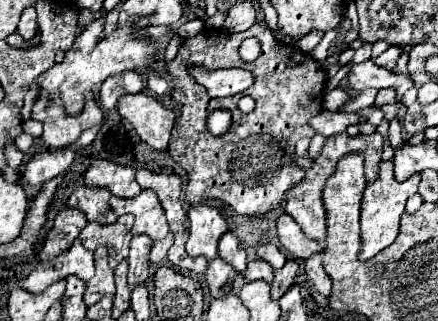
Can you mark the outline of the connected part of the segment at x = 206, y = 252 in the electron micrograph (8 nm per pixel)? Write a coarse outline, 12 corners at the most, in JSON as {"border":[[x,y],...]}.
{"border":[[211,206],[189,208],[187,254],[213,260],[227,232]]}

